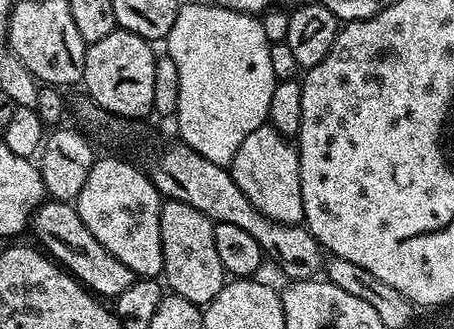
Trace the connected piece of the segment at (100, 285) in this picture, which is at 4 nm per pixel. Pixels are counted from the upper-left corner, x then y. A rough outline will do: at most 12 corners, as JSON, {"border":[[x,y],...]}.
{"border":[[77,205],[35,210],[37,245],[91,294],[136,281],[80,220]]}

